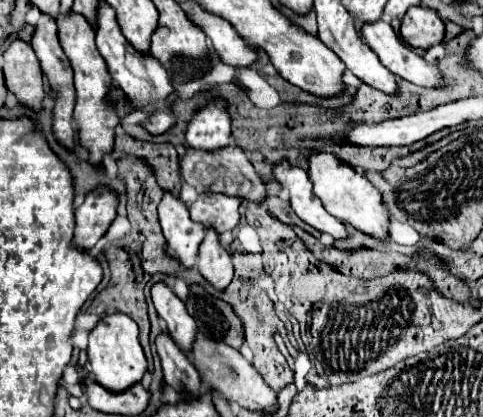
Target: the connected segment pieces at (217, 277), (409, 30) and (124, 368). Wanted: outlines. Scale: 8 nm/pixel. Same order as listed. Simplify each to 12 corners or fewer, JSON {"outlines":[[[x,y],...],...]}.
{"outlines":[[[206,229],[198,269],[218,289],[226,289],[234,269],[218,233]],[[412,7],[402,19],[408,45],[430,49],[444,39],[436,11]],[[106,313],[90,331],[100,385],[124,391],[146,371],[138,325]]]}

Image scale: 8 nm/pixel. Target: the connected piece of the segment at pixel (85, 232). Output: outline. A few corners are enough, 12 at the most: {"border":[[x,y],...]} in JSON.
{"border":[[96,187],[76,209],[80,249],[92,249],[116,217],[118,193]]}

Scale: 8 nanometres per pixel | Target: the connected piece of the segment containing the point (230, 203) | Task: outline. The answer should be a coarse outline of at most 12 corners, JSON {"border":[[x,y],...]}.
{"border":[[200,193],[190,217],[218,233],[238,225],[240,199]]}

